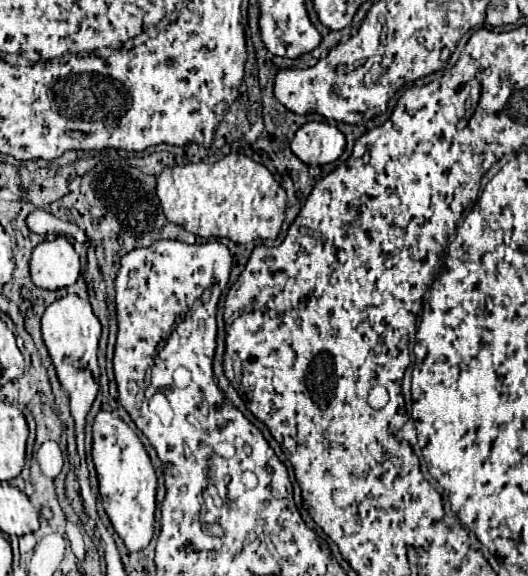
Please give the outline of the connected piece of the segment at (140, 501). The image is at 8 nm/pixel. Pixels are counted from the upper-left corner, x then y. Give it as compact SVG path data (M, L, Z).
M101 411L93 421L93 463L99 479L99 495L105 513L129 551L141 551L153 537L155 523L155 489L157 477L151 459L137 433L109 411Z

